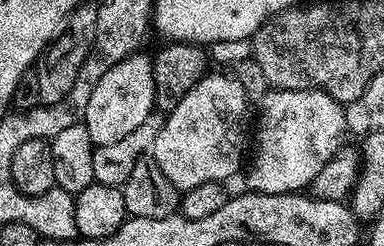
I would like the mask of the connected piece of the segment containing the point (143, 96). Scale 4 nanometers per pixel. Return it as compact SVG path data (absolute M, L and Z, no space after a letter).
M143 54L129 56L127 60L120 61L100 83L96 90L92 90L92 98L88 98L88 110L84 123L94 145L116 142L125 138L144 122L155 111L154 103L154 66L151 57Z

